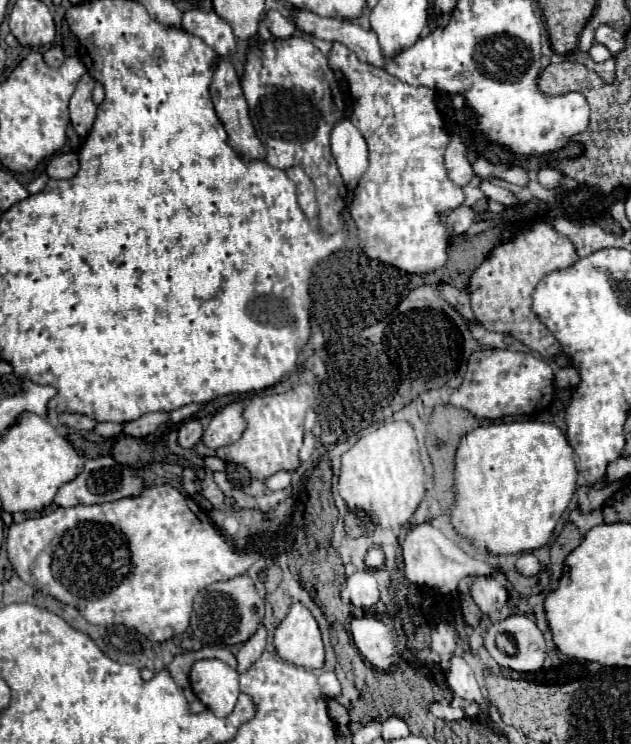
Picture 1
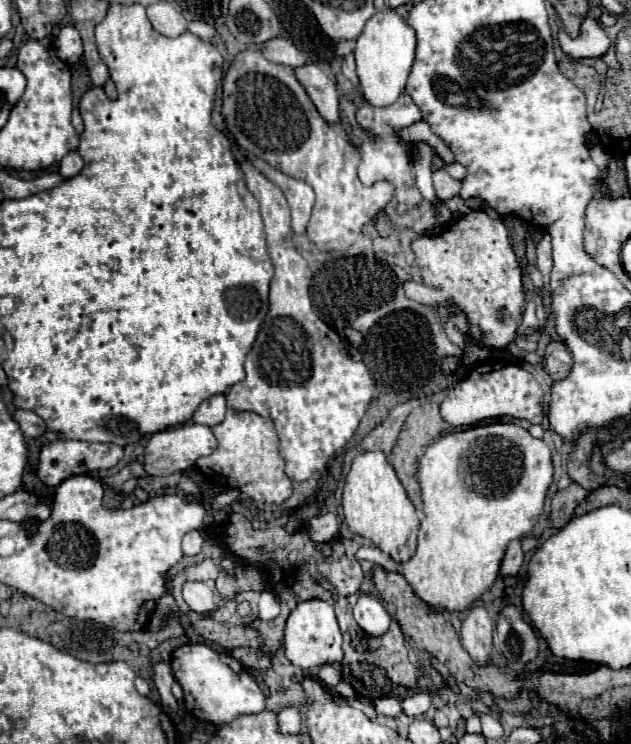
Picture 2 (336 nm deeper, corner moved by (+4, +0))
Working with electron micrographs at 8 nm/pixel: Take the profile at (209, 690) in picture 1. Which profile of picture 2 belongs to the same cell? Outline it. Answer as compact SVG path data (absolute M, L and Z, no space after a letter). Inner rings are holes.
M182 645L174 651L170 665L176 681L182 685L184 709L196 719L224 725L238 715L260 713L266 709L266 697L258 683L234 657L226 653L218 653L208 645Z

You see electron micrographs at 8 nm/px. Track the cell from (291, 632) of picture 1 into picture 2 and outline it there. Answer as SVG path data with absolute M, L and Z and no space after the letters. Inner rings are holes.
M308 599L296 605L290 613L284 629L284 651L286 659L300 669L322 667L322 665L340 665L342 661L342 635L334 617L334 609L328 601Z

